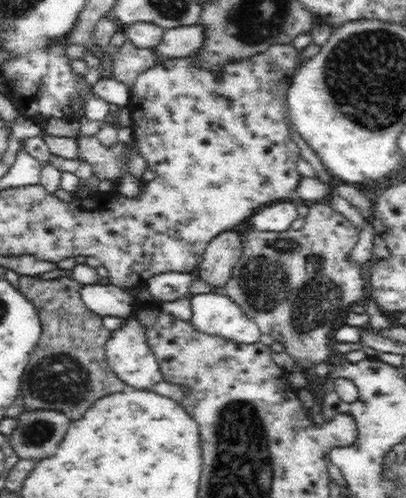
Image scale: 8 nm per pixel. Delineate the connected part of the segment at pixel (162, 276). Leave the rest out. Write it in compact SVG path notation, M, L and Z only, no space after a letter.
M160 272L160 274L154 274L154 276L148 278L148 286L146 286L146 289L160 303L176 302L176 300L188 296L188 286L190 286L192 280L195 280L195 275L193 274Z

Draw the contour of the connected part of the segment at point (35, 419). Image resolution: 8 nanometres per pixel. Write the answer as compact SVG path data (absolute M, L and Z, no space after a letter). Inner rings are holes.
M25 410L18 419L20 422L9 441L20 458L37 461L56 452L70 426L66 414L55 410Z

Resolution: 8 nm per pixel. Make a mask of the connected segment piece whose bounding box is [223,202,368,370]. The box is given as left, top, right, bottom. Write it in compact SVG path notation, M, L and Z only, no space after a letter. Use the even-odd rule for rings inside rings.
M322 202L309 206L300 230L264 232L249 226L238 233L242 252L230 280L223 286L226 295L244 310L262 334L281 342L290 356L298 358L296 362L300 366L312 370L318 362L328 363L328 358L332 358L332 348L328 344L332 328L338 325L346 308L368 298L368 284L362 278L362 268L348 260L348 254L357 242L357 231L344 215L334 212L328 202Z

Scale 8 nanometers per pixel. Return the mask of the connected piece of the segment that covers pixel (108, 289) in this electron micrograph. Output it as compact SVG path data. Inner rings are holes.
M81 285L79 294L85 307L100 318L127 319L135 312L136 299L116 285Z

